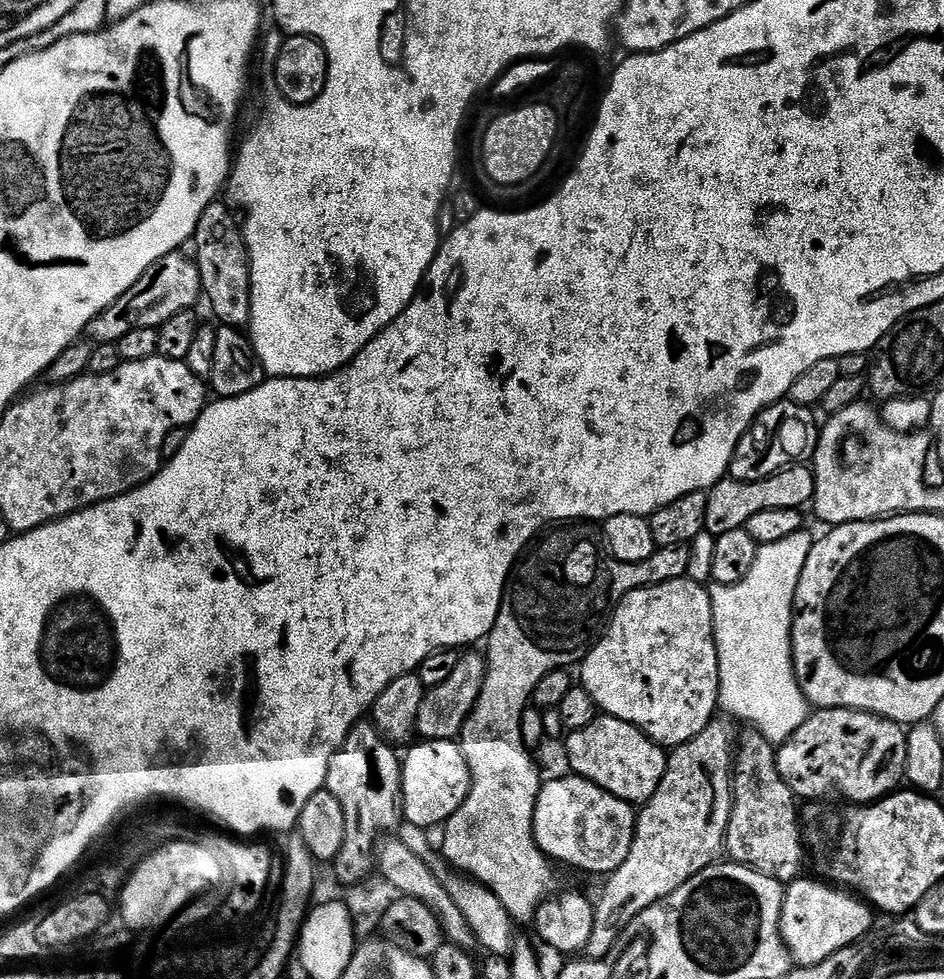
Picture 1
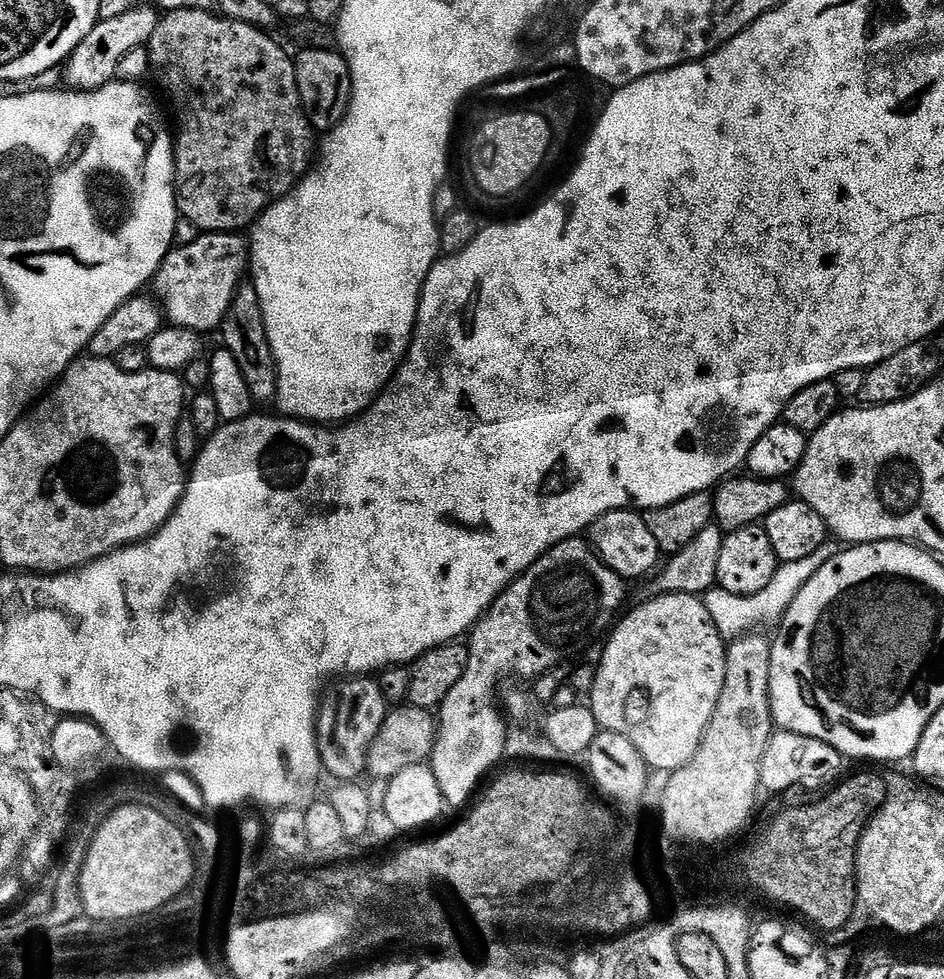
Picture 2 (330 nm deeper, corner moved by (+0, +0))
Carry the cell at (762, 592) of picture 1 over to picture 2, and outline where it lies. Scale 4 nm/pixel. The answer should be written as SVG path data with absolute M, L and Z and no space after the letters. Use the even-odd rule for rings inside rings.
M829 538L822 546L818 546L818 550L814 550L814 554L798 558L798 562L781 563L774 578L770 578L769 584L753 596L730 594L730 590L719 586L703 593L702 599L714 626L721 636L735 638L759 629L761 627L759 624L775 625L786 614L794 598L798 598L798 590L802 590L802 586L806 586L806 582L810 582L810 578L814 578L814 574L818 574L818 570L822 570L822 566L826 566L826 562L830 562L830 558L834 558L840 551L842 551L841 541Z

